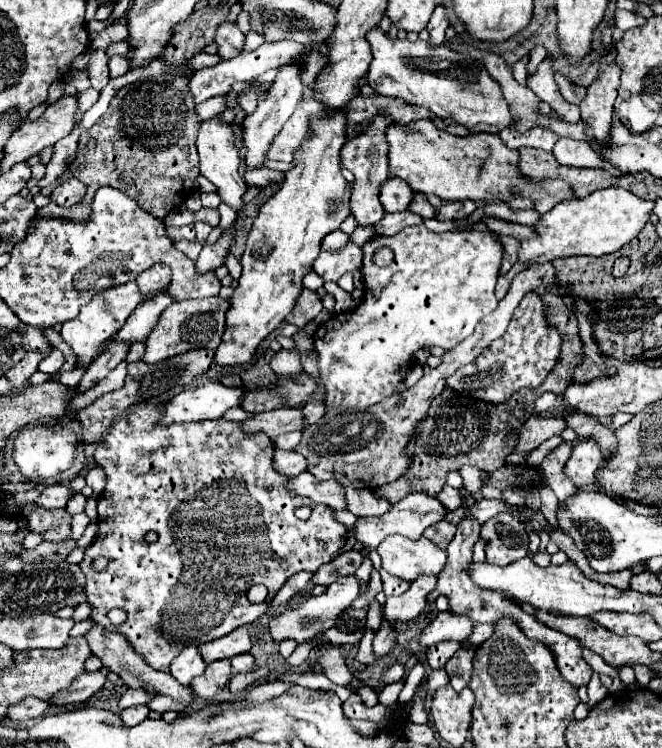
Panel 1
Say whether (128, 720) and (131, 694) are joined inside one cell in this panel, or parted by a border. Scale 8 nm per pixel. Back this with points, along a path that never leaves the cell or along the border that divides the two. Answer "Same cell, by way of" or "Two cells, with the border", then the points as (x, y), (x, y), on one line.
Two cells, with the border (122, 710), (127, 709), (128, 707), (135, 707), (136, 705), (141, 704), (148, 706)

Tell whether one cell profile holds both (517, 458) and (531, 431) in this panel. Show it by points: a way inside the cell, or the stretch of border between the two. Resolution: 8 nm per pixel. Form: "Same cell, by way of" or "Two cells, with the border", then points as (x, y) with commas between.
Same cell, by way of (525, 445)

